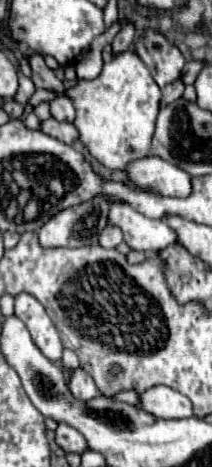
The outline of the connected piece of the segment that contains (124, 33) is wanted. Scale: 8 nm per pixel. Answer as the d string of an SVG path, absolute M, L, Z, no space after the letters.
M128 22L128 24L122 24L120 32L116 34L116 38L114 38L114 42L112 42L114 54L120 54L120 52L128 50L128 48L132 46L132 42L134 42L134 36L136 36L134 24L130 24L130 22Z

